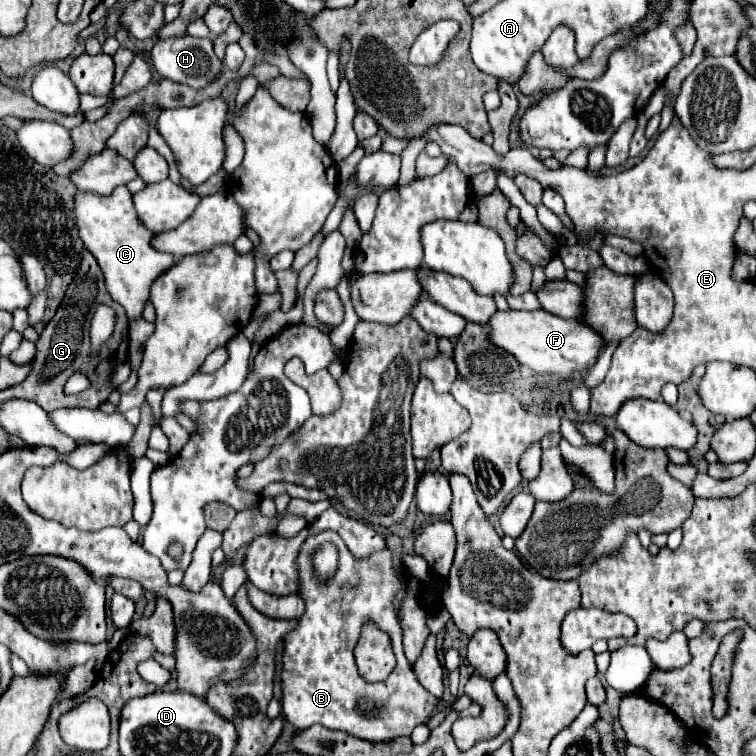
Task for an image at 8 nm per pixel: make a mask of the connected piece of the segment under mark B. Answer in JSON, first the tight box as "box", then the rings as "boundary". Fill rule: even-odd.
{"box":[280,531,440,743],"boundary":[[[322,531],[318,535],[308,537],[302,543],[302,553],[298,553],[296,565],[298,565],[298,581],[302,583],[302,587],[298,587],[296,595],[304,599],[306,611],[296,619],[298,625],[292,631],[286,633],[284,649],[282,649],[280,683],[282,683],[282,711],[284,711],[286,719],[298,731],[300,729],[308,729],[314,723],[320,723],[320,725],[324,725],[328,729],[346,731],[348,735],[354,735],[358,739],[366,739],[370,743],[382,743],[382,741],[396,739],[400,735],[410,735],[416,725],[426,723],[432,717],[432,713],[438,709],[440,699],[436,699],[432,693],[428,693],[418,683],[410,663],[404,657],[404,651],[402,651],[402,627],[400,627],[400,619],[398,619],[398,591],[400,589],[404,589],[404,591],[410,589],[410,591],[418,593],[418,603],[424,609],[432,609],[438,603],[438,597],[432,595],[432,591],[418,577],[410,575],[406,567],[404,567],[404,571],[400,567],[396,567],[394,561],[392,561],[392,551],[388,547],[384,547],[382,551],[378,551],[378,553],[358,561],[358,559],[354,559],[354,555],[350,555],[348,547],[344,545],[342,537],[336,531]],[[324,541],[330,541],[330,543],[334,543],[338,547],[340,559],[338,559],[338,573],[334,575],[334,579],[330,579],[328,585],[318,585],[316,579],[312,577],[310,555]],[[367,622],[375,623],[389,635],[396,656],[396,669],[382,683],[368,683],[368,681],[364,681],[358,675],[357,666],[354,665],[354,659],[352,659],[352,649],[354,649],[354,645],[357,644],[361,636],[362,625]],[[360,701],[374,703],[376,709],[380,709],[380,715],[376,715],[372,719],[366,719],[364,715],[360,715],[360,711],[358,711]]]}

